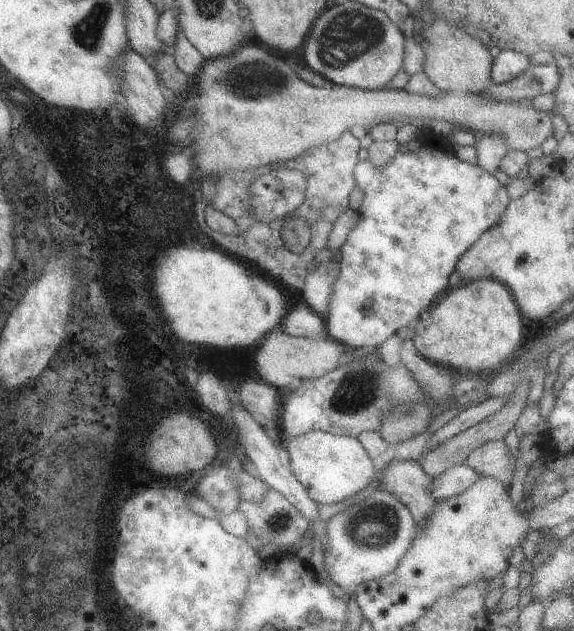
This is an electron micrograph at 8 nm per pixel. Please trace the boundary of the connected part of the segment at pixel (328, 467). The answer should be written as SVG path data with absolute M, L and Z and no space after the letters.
M308 431L304 434L287 439L285 447L289 454L288 470L291 475L305 489L307 497L317 505L329 505L338 501L343 501L350 497L354 498L357 491L364 488L374 478L375 472L371 464L371 458L361 446L357 438L351 436L342 436L322 431Z

